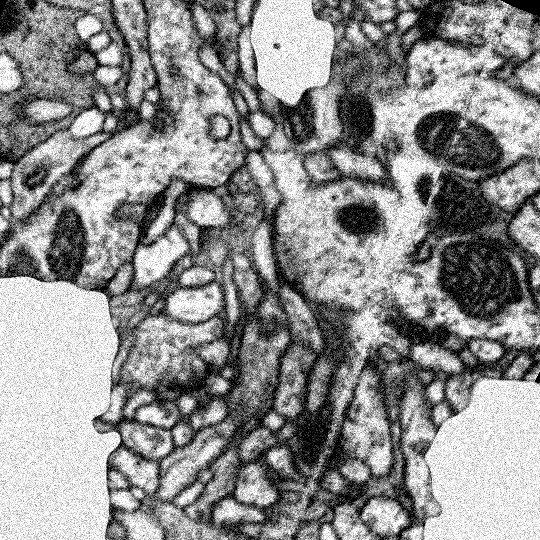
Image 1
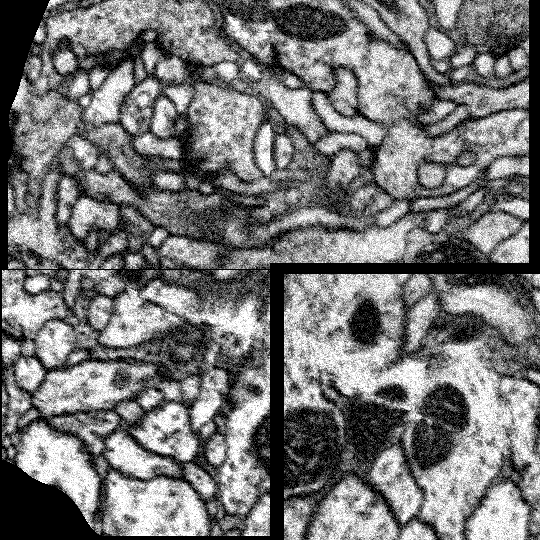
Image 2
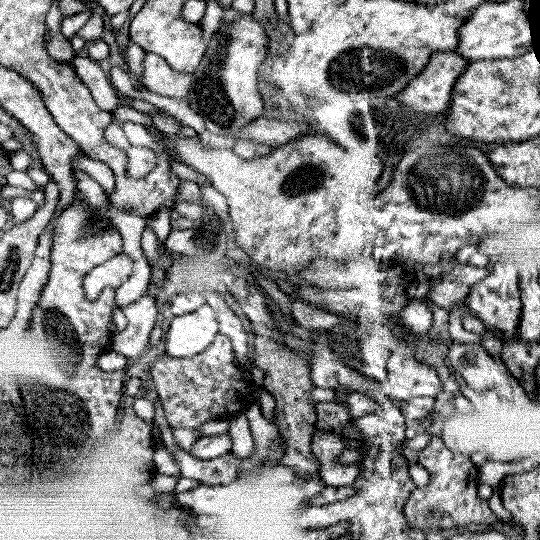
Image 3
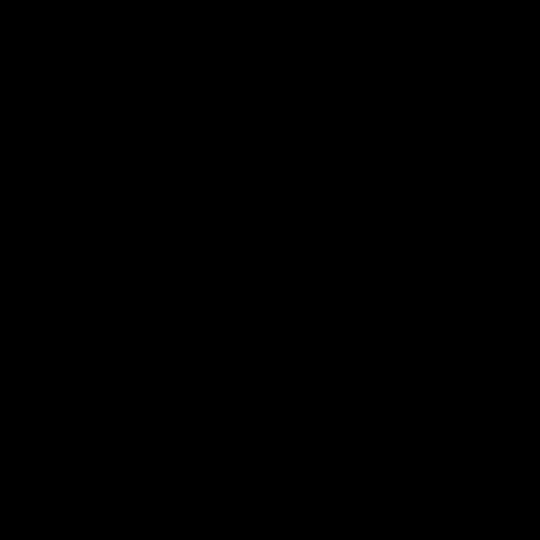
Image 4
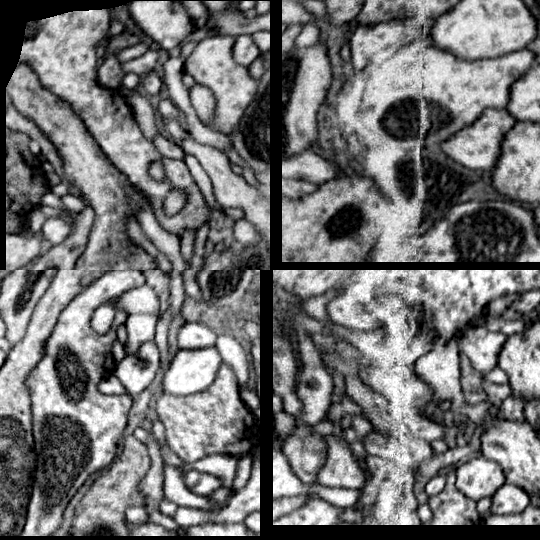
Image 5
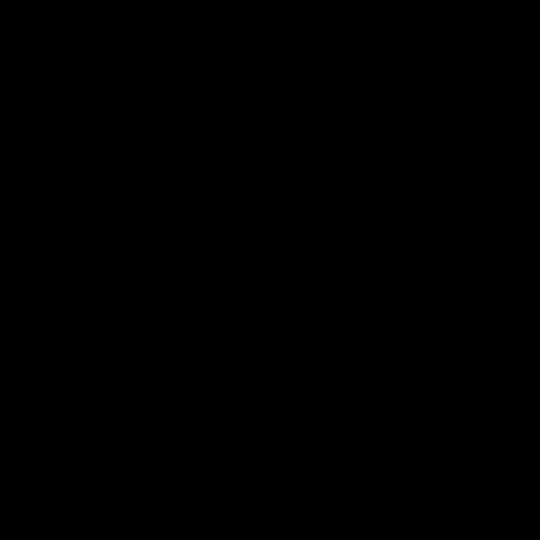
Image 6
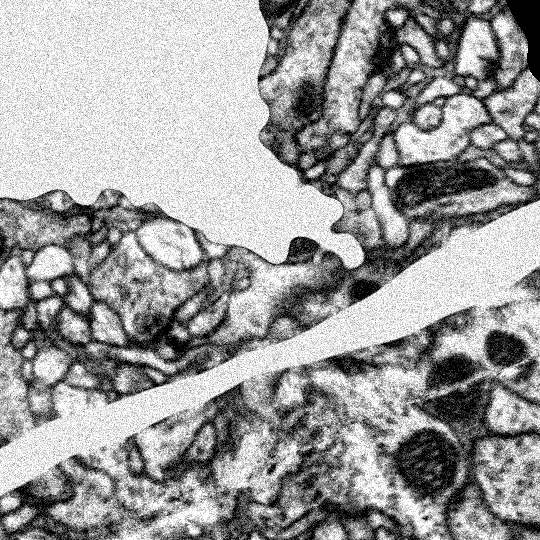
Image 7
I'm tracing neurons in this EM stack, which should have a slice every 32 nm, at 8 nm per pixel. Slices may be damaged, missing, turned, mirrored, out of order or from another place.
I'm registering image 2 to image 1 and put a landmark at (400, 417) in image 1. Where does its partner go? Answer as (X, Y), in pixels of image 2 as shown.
(152, 359)

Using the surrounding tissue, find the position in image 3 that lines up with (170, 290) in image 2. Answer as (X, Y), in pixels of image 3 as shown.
(368, 355)

